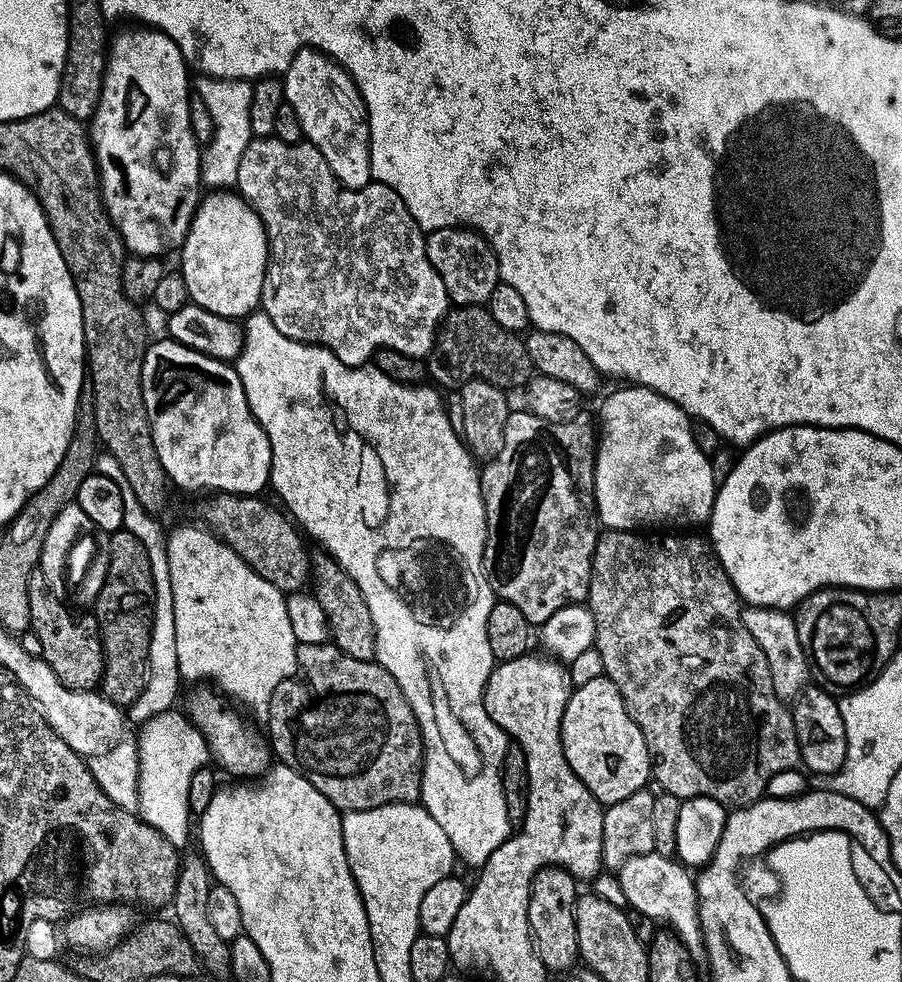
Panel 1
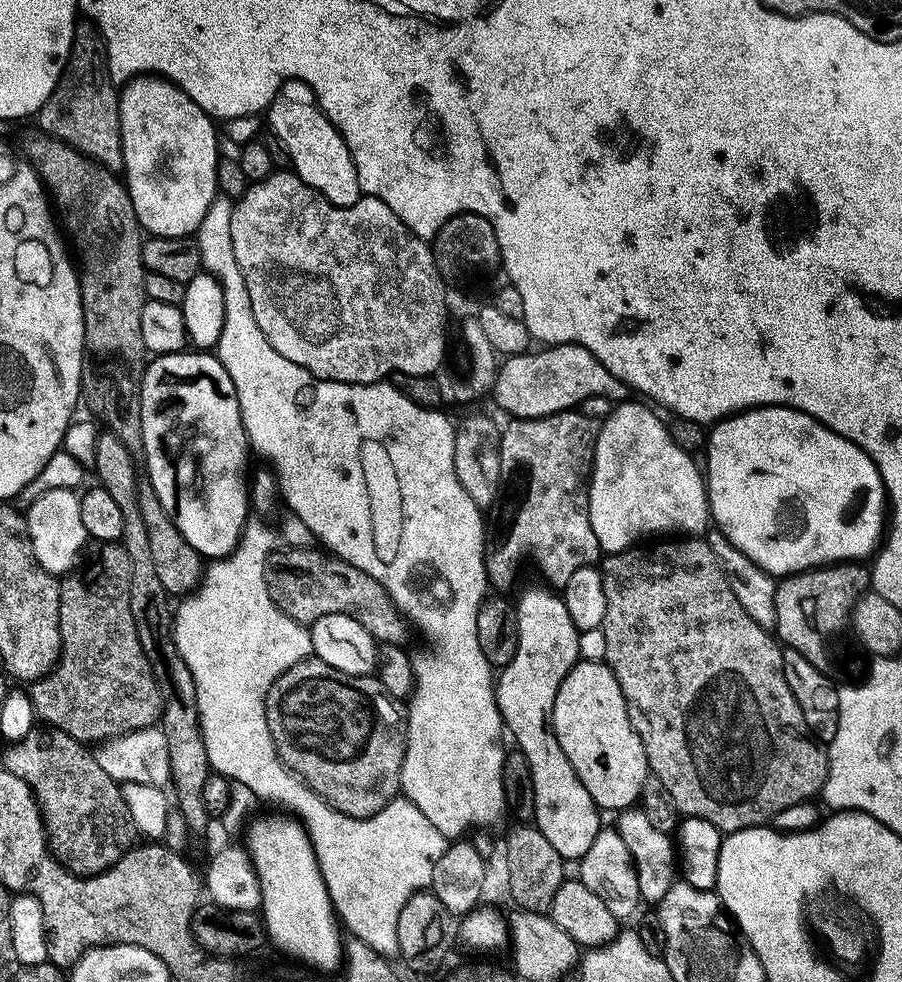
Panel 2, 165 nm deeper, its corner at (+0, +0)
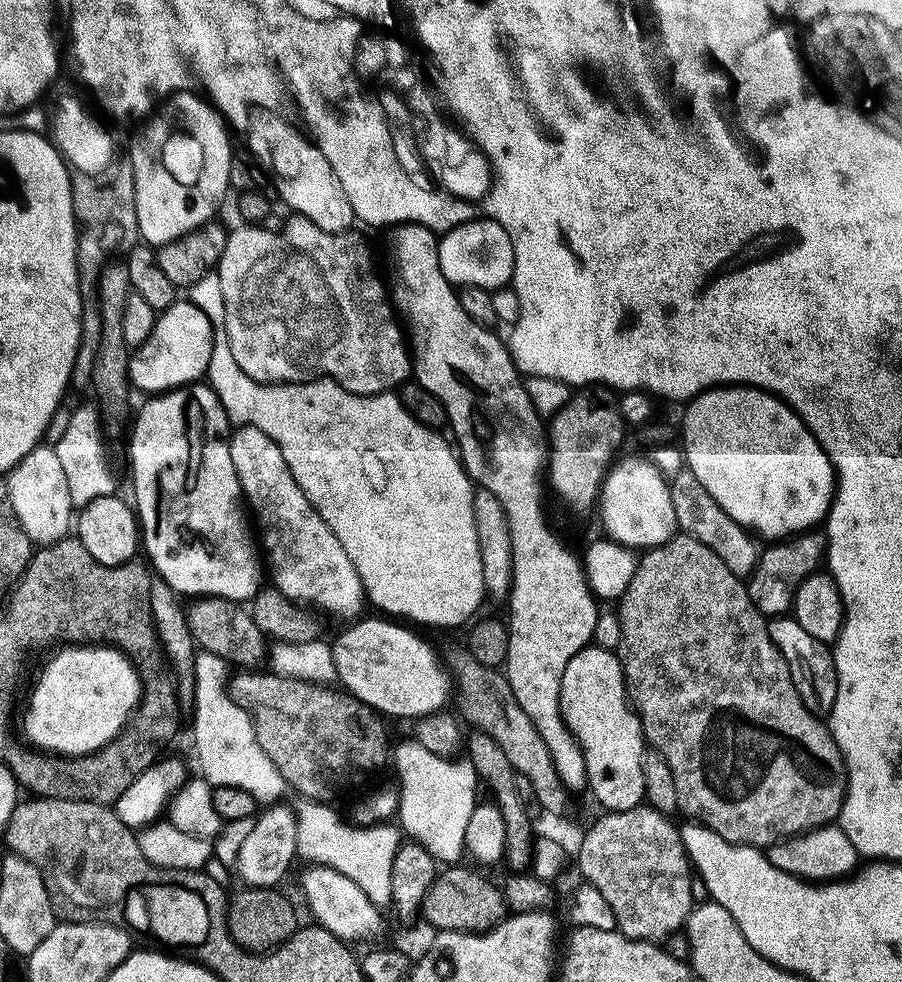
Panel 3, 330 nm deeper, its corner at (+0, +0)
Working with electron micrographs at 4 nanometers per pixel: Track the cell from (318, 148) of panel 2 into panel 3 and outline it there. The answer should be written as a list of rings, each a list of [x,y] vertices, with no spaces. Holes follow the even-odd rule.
[[[256,110],[251,113],[246,129],[248,135],[248,148],[277,176],[284,180],[280,184],[280,196],[288,208],[293,208],[297,217],[310,221],[318,230],[326,230],[335,236],[343,236],[353,231],[352,224],[357,223],[354,210],[334,174],[330,162],[326,162],[320,148],[299,127],[295,128],[288,120],[280,117],[281,113],[276,110]]]

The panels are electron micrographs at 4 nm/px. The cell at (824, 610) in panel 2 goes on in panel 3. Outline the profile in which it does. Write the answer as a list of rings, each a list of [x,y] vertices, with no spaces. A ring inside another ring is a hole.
[[[820,530],[805,532],[783,542],[765,547],[760,554],[760,562],[755,572],[747,581],[748,593],[763,616],[779,618],[789,615],[796,603],[796,592],[800,583],[808,576],[815,576],[821,571],[826,560],[828,542],[825,533]]]

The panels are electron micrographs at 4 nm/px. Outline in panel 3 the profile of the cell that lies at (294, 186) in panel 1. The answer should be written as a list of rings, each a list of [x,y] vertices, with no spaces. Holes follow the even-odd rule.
[[[292,218],[292,221],[285,226],[281,232],[271,232],[268,226],[240,226],[240,229],[229,231],[228,241],[226,242],[226,254],[222,254],[220,259],[220,267],[218,269],[218,279],[220,282],[220,289],[222,290],[222,298],[224,299],[224,327],[222,329],[223,335],[227,336],[229,348],[234,356],[234,362],[238,364],[240,369],[245,374],[258,384],[308,384],[312,380],[332,380],[336,384],[341,384],[350,394],[355,396],[382,396],[385,394],[392,394],[397,391],[401,386],[409,383],[414,376],[414,360],[410,355],[409,345],[406,343],[406,332],[402,327],[401,321],[394,318],[394,308],[390,303],[390,292],[378,277],[372,276],[372,260],[368,257],[368,248],[362,241],[356,237],[356,234],[345,234],[343,236],[335,236],[326,230],[318,230],[313,223],[303,218]]]

